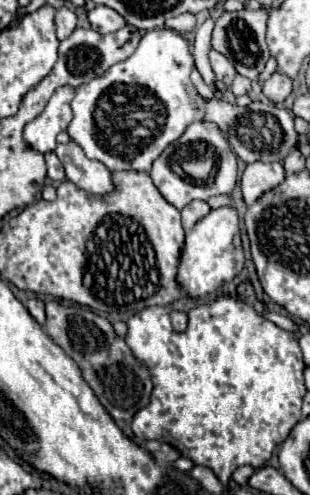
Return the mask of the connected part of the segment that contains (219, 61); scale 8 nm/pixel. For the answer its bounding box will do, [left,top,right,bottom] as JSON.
[209,50,235,84]

